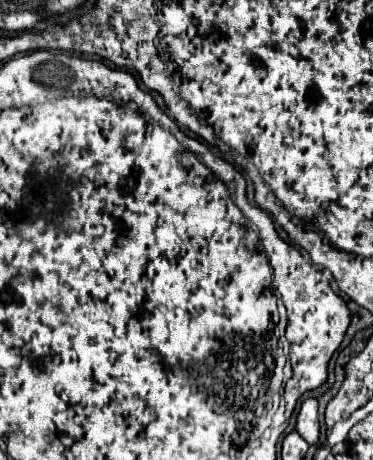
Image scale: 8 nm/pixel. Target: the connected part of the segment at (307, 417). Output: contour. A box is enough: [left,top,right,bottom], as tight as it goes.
[295,398,319,444]

